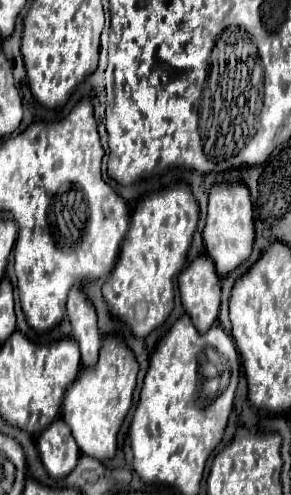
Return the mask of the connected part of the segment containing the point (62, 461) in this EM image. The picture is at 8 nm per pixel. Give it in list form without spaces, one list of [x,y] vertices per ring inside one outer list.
[[[57,419],[53,421],[37,439],[37,447],[41,453],[41,461],[47,469],[47,473],[55,479],[67,477],[81,455],[69,427],[65,421]]]

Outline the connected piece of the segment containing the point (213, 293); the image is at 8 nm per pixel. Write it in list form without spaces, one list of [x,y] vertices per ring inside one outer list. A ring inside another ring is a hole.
[[[205,255],[197,257],[177,277],[181,303],[191,317],[195,329],[205,333],[215,321],[221,305],[221,281],[215,273],[215,265]]]

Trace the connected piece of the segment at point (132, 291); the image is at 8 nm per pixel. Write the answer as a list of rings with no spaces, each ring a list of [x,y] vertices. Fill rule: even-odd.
[[[185,183],[151,193],[137,203],[117,265],[103,285],[109,313],[123,321],[133,337],[147,337],[153,329],[163,325],[173,311],[173,279],[185,265],[197,221],[199,207]]]

